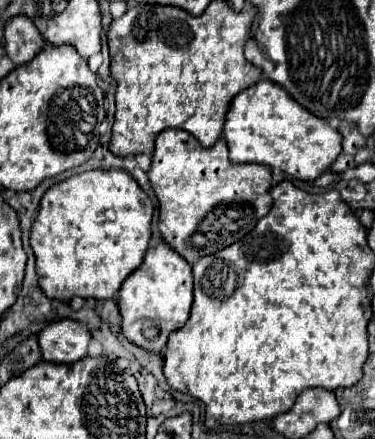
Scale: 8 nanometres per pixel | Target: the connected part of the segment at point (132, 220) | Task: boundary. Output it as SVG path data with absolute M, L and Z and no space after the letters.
M95 169L95 171L85 171L85 173L79 173L79 175L73 175L61 183L55 183L47 189L47 193L43 195L41 199L41 205L39 205L39 213L37 213L37 219L33 223L33 229L31 229L31 249L37 257L37 275L39 275L39 285L41 289L45 291L47 297L51 299L71 299L75 295L87 299L87 297L95 297L95 299L113 299L117 293L119 293L119 287L121 283L141 265L143 261L143 255L149 247L149 239L151 239L151 219L153 219L153 203L149 201L147 193L137 185L137 181L125 173L125 171L103 171L103 169Z

